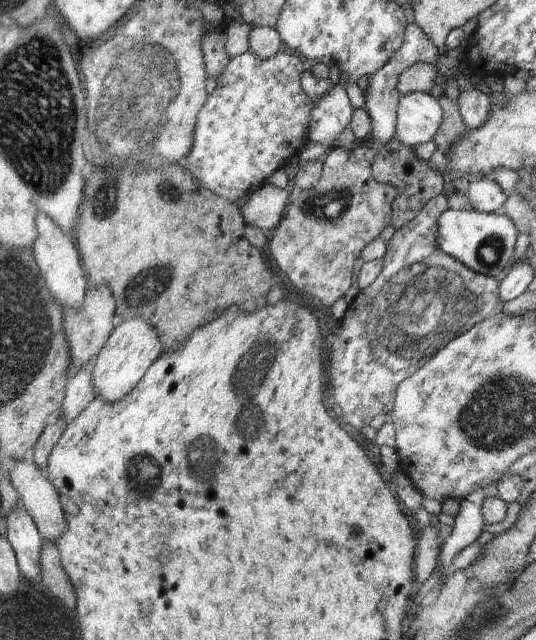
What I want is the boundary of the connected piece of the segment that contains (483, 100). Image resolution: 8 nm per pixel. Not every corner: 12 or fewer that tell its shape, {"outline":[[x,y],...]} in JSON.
{"outline":[[467,87],[457,106],[469,130],[481,128],[491,112],[487,94]]}

